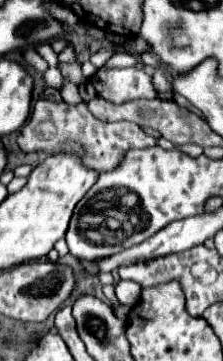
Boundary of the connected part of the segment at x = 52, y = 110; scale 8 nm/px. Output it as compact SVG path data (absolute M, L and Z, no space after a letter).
M40 97L36 101L30 121L22 127L18 135L18 147L24 153L34 153L34 151L76 153L86 169L96 169L96 171L112 169L114 165L118 165L126 149L144 149L152 145L156 145L156 139L142 133L142 129L136 123L130 121L104 123L88 111L86 103L68 105L66 101L56 103L46 97Z

